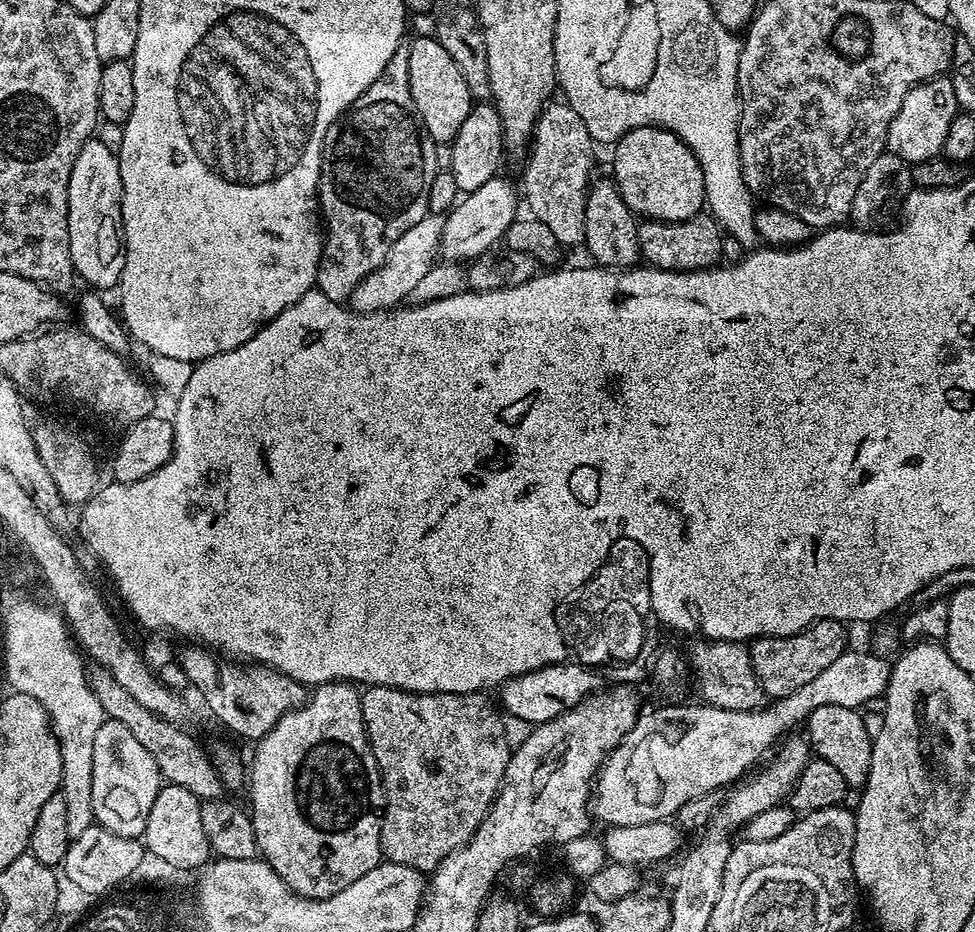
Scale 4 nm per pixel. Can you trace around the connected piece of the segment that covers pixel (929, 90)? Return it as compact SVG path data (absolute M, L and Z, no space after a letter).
M947 75L914 86L910 94L902 98L902 106L898 106L898 114L894 114L890 122L887 151L897 155L908 166L937 159L944 151L946 130L950 130L950 122L957 111L954 86Z

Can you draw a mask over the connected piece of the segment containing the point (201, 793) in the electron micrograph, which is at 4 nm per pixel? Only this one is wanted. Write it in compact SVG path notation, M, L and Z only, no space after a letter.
M93 667L90 679L98 702L102 702L105 717L122 722L124 726L129 727L130 734L134 734L134 738L138 738L138 742L142 742L142 746L146 746L146 750L150 750L150 758L154 758L154 762L158 762L160 775L167 783L177 784L184 787L185 790L190 790L190 794L194 794L202 802L218 800L225 795L224 783L220 781L220 775L216 773L207 747L204 749L190 733L183 732L179 728L181 726L179 723L161 720L146 706L142 706L114 680L105 668Z

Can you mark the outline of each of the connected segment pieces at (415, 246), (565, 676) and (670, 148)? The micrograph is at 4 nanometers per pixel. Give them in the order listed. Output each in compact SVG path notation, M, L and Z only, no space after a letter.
M440 214L426 215L422 218L422 222L410 226L410 230L406 230L406 234L402 234L402 238L394 242L394 246L388 252L388 257L384 259L384 265L371 272L352 291L350 297L352 311L375 314L403 305L411 297L414 285L426 275L426 270L430 270L437 259L443 229L444 216Z
M565 662L551 664L545 668L539 668L533 672L527 672L521 676L515 676L507 680L499 689L499 703L504 703L503 711L514 718L522 718L533 726L545 724L554 718L561 716L566 710L570 710L578 702L582 702L593 692L597 691L596 676L591 667Z
M635 128L617 140L614 145L616 153L612 156L611 175L622 194L622 202L637 217L649 220L662 220L664 223L682 222L686 218L701 215L704 203L704 175L696 155L688 149L686 142L678 138L669 128Z

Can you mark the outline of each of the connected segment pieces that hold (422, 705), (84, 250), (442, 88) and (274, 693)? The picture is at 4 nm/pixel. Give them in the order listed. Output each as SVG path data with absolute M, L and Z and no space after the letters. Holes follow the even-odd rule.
M377 684L365 687L360 692L366 734L384 783L384 817L380 820L380 850L387 863L410 866L425 874L435 872L438 865L451 852L457 852L463 848L466 841L476 833L478 826L486 818L490 806L496 801L496 796L500 793L500 785L504 783L510 749L506 742L506 734L502 731L504 716L498 711L497 705L495 703L492 705L484 696L487 695L480 692L404 692L401 688L387 688Z
M98 138L88 140L74 158L68 187L68 229L70 230L70 258L79 279L84 279L89 289L115 289L122 278L124 265L124 223L122 222L122 174L120 157Z
M435 35L420 36L408 44L410 50L410 94L414 98L416 113L424 124L427 136L438 144L451 142L458 134L466 114L470 114L474 103L466 81L458 70L458 62L446 54L446 50L436 41Z
M192 646L179 661L179 668L187 674L193 689L200 691L204 704L233 732L244 740L260 740L287 712L303 708L308 702L309 689L294 678L265 664L248 662L241 666L228 658L217 658L211 651L200 646ZM220 659L220 660L215 660ZM245 667L245 668L244 668Z

